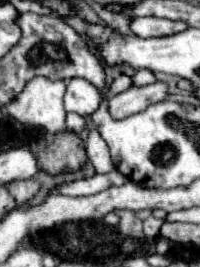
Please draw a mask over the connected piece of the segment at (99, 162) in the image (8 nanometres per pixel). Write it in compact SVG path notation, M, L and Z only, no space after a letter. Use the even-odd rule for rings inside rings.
M90 130L88 134L86 152L88 152L88 160L94 164L97 173L105 174L115 169L112 158L110 158L108 144L102 140L102 136L96 130Z

